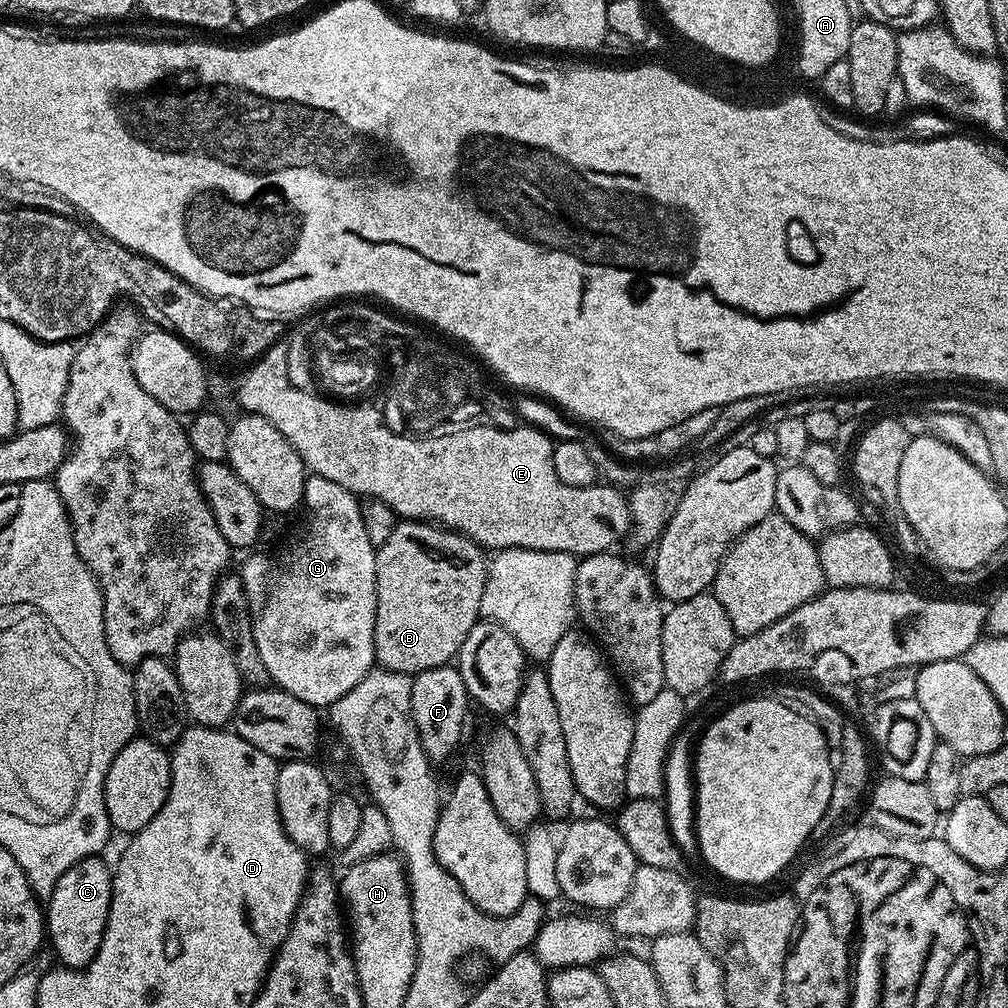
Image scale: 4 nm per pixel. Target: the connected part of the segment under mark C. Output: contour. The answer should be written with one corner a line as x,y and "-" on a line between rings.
99,855
88,856
85,860
74,862
62,878
58,878
58,886
46,898
46,940
56,951
61,965
66,968
85,968
98,954
98,946
102,946
102,934
106,930
106,922
112,905
113,869

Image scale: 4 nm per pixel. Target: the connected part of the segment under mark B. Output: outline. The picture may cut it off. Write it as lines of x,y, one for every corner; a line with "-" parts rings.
419,520
397,523
390,539
376,549
376,664
386,670
409,674
452,664
460,655
466,634
470,634
470,630
481,619
482,590
488,577
488,566
485,549
461,532

